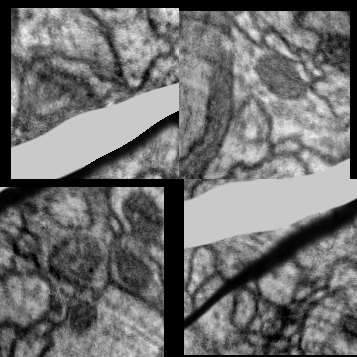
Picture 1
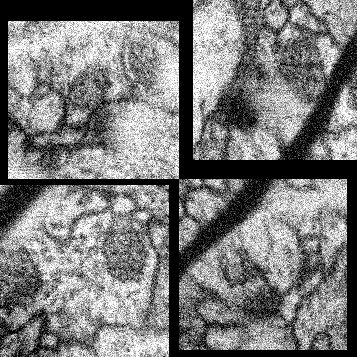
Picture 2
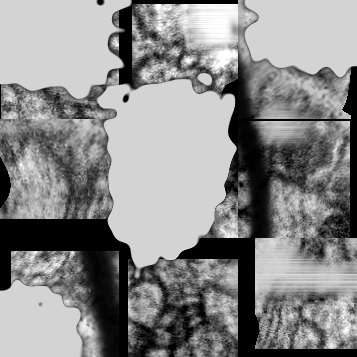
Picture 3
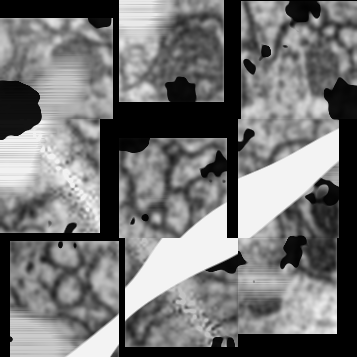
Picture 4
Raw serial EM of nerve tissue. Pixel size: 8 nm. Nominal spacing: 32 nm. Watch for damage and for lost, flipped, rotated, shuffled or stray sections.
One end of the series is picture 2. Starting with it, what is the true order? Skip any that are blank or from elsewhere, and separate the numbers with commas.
2, 4, 1, 3

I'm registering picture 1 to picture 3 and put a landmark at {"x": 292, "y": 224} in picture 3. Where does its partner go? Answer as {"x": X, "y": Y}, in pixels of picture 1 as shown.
{"x": 131, "y": 335}

